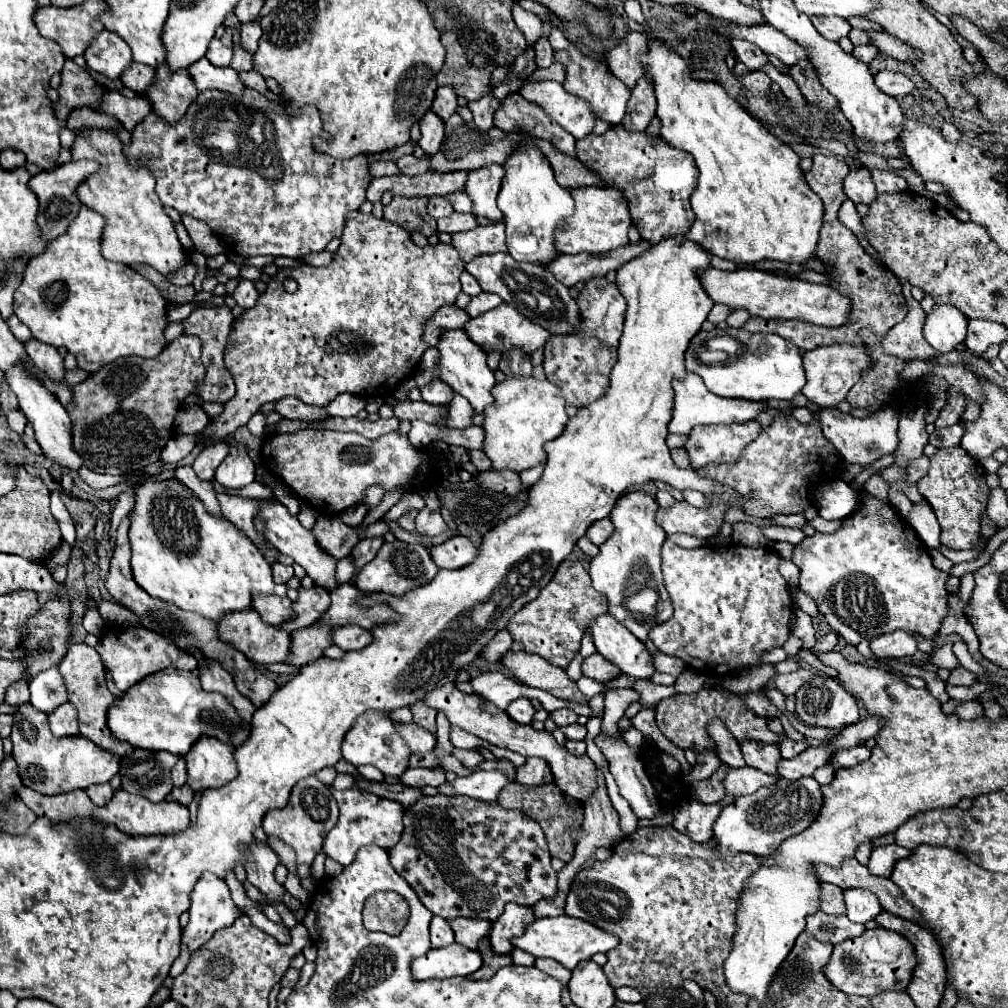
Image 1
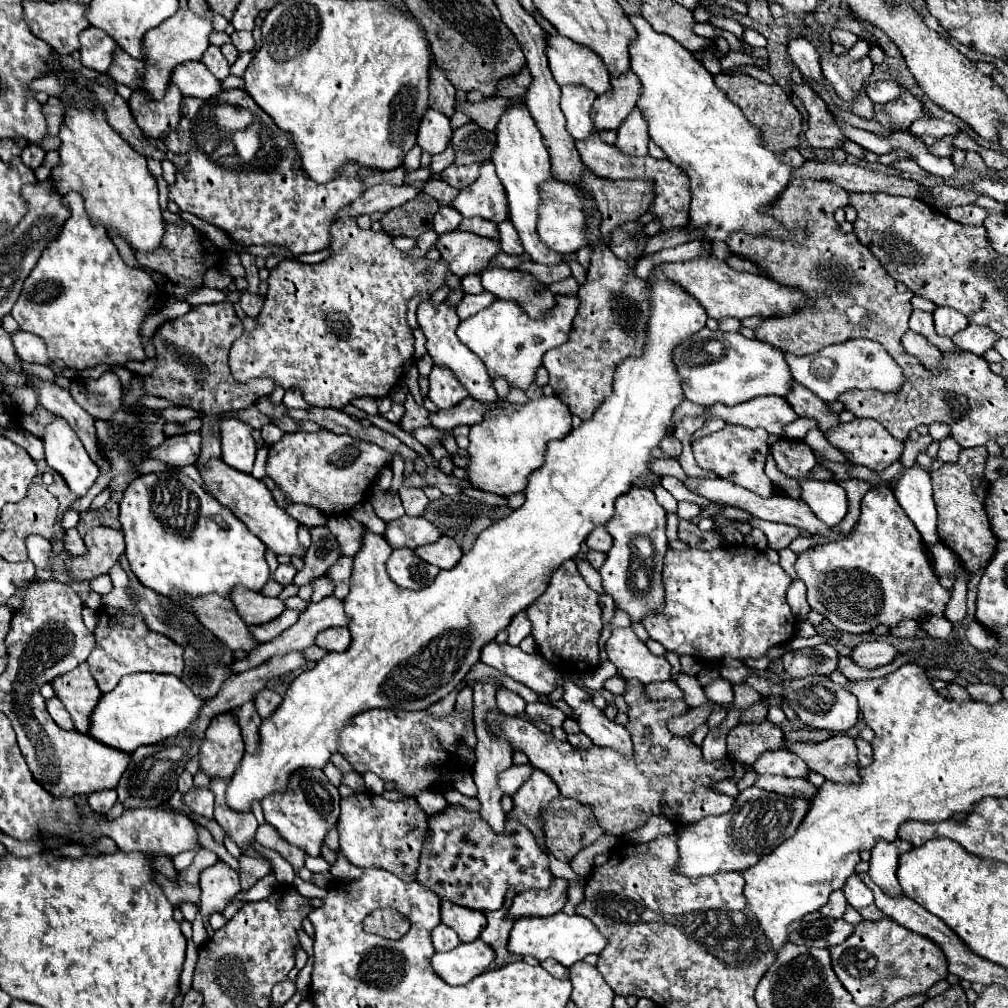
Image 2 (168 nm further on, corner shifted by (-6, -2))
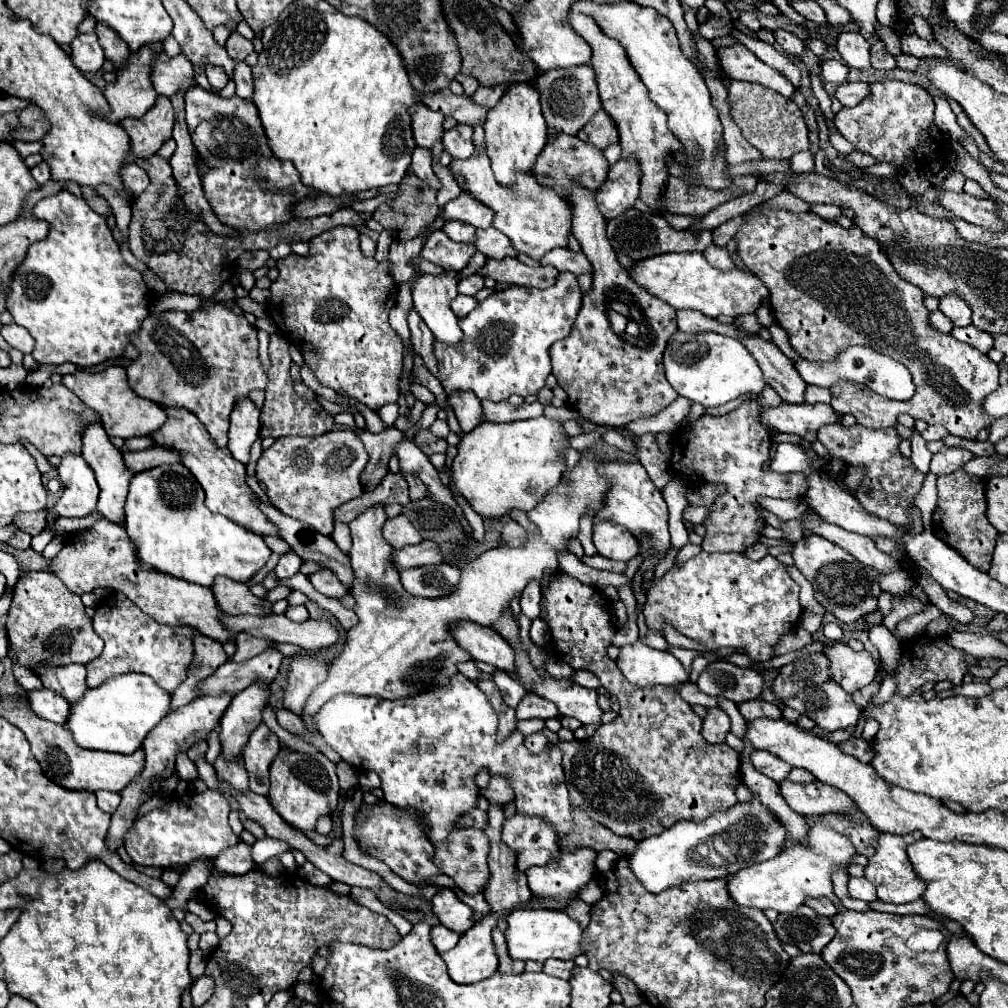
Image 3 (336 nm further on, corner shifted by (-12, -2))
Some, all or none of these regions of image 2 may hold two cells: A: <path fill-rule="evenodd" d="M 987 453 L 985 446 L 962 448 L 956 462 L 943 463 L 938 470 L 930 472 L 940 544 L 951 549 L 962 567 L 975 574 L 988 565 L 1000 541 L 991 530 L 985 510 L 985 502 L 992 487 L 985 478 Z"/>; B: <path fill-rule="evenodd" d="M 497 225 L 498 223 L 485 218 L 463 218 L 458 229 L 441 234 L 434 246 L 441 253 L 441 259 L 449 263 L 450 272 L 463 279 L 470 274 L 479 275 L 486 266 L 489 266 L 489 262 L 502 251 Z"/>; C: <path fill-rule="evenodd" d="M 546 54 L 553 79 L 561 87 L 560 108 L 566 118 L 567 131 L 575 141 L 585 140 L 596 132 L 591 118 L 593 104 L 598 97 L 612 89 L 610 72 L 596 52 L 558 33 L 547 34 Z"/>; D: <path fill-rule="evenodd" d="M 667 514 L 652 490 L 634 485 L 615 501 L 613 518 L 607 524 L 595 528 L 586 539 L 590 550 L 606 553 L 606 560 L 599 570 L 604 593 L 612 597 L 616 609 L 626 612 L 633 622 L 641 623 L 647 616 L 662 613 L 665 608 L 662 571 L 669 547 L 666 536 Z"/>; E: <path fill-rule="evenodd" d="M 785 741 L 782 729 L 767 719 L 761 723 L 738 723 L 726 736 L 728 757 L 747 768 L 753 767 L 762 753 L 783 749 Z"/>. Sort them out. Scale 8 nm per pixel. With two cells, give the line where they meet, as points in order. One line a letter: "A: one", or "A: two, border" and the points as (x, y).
A: one
B: two, border (458, 229), (471, 231), (486, 238), (498, 239)
C: two, border (561, 87), (563, 85), (586, 86), (597, 97)
D: two, border (604, 525), (612, 539), (610, 548), (605, 552)
E: one

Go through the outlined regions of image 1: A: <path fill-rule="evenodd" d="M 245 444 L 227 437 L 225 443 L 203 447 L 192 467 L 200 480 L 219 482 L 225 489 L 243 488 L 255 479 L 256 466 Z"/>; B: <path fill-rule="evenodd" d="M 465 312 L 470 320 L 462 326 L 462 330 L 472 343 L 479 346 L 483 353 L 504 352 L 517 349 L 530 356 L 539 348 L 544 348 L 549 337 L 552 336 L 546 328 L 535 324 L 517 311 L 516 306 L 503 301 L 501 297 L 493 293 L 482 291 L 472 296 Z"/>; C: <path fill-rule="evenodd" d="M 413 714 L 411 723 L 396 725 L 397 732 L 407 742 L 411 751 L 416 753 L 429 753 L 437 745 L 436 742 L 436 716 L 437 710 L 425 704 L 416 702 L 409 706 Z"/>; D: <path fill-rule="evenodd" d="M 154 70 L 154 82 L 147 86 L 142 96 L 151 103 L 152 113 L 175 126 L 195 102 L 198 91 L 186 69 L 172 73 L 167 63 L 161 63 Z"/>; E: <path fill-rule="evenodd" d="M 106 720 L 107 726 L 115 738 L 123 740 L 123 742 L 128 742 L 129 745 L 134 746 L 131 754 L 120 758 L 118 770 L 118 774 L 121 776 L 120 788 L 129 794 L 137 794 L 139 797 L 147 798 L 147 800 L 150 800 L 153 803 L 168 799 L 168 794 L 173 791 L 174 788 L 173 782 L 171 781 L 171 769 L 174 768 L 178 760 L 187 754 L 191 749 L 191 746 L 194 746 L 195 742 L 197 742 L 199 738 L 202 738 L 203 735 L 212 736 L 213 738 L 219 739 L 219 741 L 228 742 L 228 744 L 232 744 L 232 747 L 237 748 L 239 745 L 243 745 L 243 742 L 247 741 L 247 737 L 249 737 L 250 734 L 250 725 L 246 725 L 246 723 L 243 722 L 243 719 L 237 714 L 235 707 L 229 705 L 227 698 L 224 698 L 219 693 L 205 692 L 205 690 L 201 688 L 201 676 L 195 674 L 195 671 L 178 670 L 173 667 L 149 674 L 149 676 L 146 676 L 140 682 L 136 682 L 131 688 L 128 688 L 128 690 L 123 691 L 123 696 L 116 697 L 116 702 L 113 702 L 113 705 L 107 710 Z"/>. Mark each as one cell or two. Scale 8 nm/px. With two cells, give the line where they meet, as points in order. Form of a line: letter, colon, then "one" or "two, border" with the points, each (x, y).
A: two, border (223, 443), (229, 447), (226, 455), (214, 470), (214, 478)
B: two, border (503, 301), (477, 317), (470, 319)
C: two, border (412, 721), (427, 729), (435, 737)
D: one
E: two, border (134, 748), (166, 750), (182, 755)

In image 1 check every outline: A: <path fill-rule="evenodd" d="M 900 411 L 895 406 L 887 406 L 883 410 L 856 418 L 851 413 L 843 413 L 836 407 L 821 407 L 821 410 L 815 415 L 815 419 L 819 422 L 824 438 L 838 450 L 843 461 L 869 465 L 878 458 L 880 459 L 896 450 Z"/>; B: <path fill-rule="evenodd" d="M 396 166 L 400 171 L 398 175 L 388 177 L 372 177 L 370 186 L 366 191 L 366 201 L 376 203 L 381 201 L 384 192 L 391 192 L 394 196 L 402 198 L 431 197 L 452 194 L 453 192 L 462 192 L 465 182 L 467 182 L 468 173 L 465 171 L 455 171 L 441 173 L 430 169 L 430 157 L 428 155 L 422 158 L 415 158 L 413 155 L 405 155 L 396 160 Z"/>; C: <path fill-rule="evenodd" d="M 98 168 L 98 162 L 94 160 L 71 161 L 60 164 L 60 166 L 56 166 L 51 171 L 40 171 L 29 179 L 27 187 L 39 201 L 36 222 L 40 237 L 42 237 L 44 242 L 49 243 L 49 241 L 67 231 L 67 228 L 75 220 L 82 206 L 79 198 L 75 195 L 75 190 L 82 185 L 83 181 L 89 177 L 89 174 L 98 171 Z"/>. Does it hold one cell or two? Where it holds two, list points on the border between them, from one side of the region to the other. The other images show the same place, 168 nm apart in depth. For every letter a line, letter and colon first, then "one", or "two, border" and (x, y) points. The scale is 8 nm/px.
A: one
B: two, border (429, 169), (416, 175), (400, 173)
C: one

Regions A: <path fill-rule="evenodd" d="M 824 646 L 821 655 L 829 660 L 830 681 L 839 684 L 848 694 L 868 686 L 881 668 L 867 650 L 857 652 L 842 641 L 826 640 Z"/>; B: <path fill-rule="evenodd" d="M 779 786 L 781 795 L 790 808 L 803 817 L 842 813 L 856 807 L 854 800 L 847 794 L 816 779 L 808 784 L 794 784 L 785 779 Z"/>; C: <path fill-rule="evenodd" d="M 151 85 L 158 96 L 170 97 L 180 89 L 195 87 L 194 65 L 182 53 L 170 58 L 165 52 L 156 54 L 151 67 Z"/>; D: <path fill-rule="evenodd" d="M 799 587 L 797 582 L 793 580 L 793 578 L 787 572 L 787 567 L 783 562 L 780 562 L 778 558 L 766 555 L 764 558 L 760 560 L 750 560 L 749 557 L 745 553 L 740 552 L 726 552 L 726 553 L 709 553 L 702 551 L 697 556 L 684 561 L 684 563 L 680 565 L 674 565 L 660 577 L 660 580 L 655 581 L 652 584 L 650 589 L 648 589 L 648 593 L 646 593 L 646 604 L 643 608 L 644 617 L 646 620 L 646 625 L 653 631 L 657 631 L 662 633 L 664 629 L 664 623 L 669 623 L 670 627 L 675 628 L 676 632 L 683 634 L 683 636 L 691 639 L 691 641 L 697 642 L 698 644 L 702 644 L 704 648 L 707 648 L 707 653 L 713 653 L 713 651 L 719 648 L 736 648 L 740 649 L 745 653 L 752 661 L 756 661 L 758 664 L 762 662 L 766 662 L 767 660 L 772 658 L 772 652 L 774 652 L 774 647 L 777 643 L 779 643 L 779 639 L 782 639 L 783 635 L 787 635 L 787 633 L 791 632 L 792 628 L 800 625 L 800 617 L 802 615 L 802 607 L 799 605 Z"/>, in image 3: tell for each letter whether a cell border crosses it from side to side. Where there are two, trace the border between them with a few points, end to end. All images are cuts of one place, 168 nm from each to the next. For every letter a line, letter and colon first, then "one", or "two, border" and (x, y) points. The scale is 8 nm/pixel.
A: one
B: one
C: one
D: one

